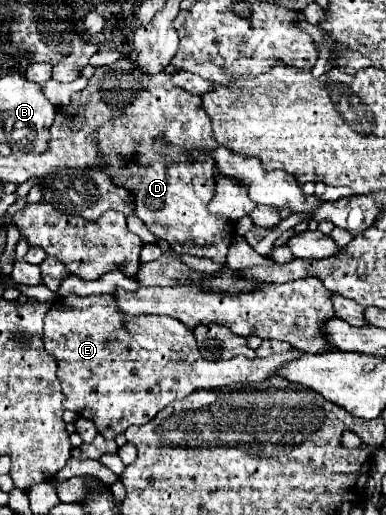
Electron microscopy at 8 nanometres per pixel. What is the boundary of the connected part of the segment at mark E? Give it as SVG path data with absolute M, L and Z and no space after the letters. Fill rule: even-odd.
M112 295L58 297L44 321L44 347L58 359L58 379L62 383L62 393L66 395L64 407L94 421L98 433L106 439L114 439L130 425L148 423L158 411L162 411L162 407L176 399L184 399L196 389L216 389L238 381L266 381L276 375L284 363L290 363L296 355L300 355L296 349L290 349L288 353L270 355L266 359L248 359L240 355L228 361L208 361L200 355L194 345L194 335L188 327L184 327L184 323L164 315L124 315L116 307L116 299L112 299Z

